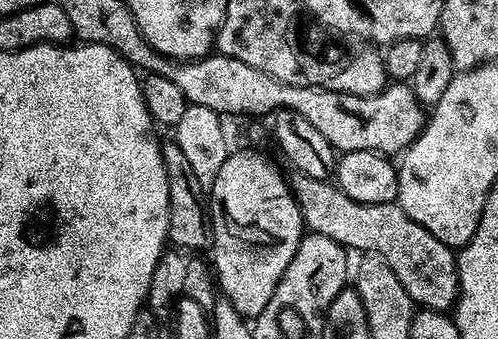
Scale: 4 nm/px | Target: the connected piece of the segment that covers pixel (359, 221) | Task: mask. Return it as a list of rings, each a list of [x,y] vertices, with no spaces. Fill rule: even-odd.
[[[295,172],[289,178],[290,191],[302,212],[305,228],[312,233],[328,235],[346,249],[358,249],[362,254],[375,253],[392,267],[404,291],[414,300],[415,306],[439,315],[453,310],[458,299],[458,259],[445,240],[436,238],[411,219],[397,203],[373,205],[352,199],[337,184],[317,181]]]

